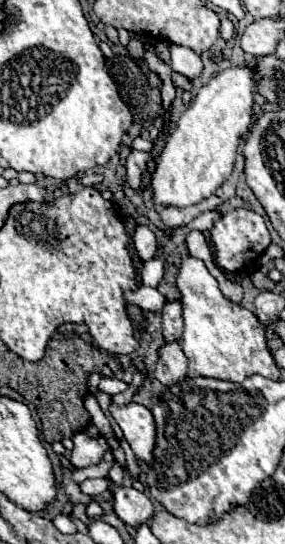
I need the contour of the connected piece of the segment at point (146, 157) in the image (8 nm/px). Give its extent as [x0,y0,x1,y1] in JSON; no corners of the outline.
[126,151,150,189]

